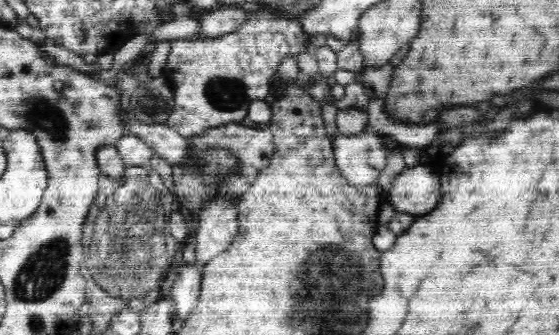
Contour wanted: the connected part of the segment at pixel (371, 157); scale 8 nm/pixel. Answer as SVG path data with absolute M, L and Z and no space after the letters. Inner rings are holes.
M369 128L355 135L337 131L332 142L333 156L339 171L351 185L378 184L388 156L379 139L380 135Z

